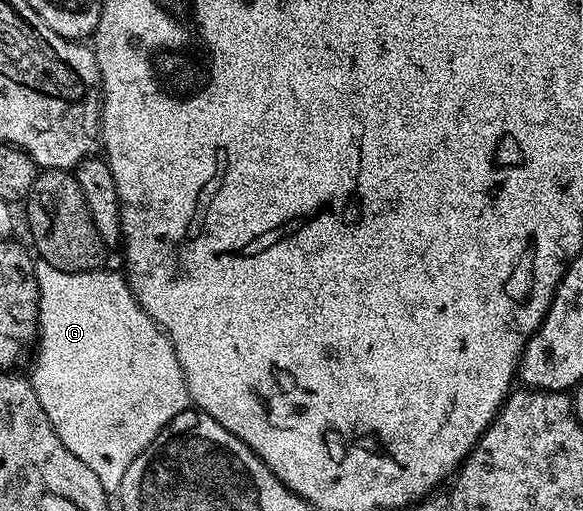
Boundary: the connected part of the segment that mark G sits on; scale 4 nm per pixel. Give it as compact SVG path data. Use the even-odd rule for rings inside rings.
M38 261L36 263L34 272L38 280L37 328L41 347L37 350L37 363L33 366L31 381L34 392L39 396L39 404L43 404L43 412L47 412L47 420L51 420L51 428L55 428L59 440L63 440L67 452L79 456L79 460L83 460L83 464L87 464L87 468L91 468L91 472L95 472L95 476L99 476L99 484L103 484L106 492L117 492L121 489L121 481L127 468L131 468L133 461L152 444L155 436L159 436L159 432L166 424L175 420L175 416L179 416L179 412L190 409L191 399L183 376L183 368L179 368L179 360L175 356L175 348L171 344L171 340L164 330L151 320L151 316L147 316L145 309L137 303L137 299L129 290L128 281L120 273L117 275L115 271L109 269L102 268L72 274L63 272L59 268L51 268L51 264L46 262Z

